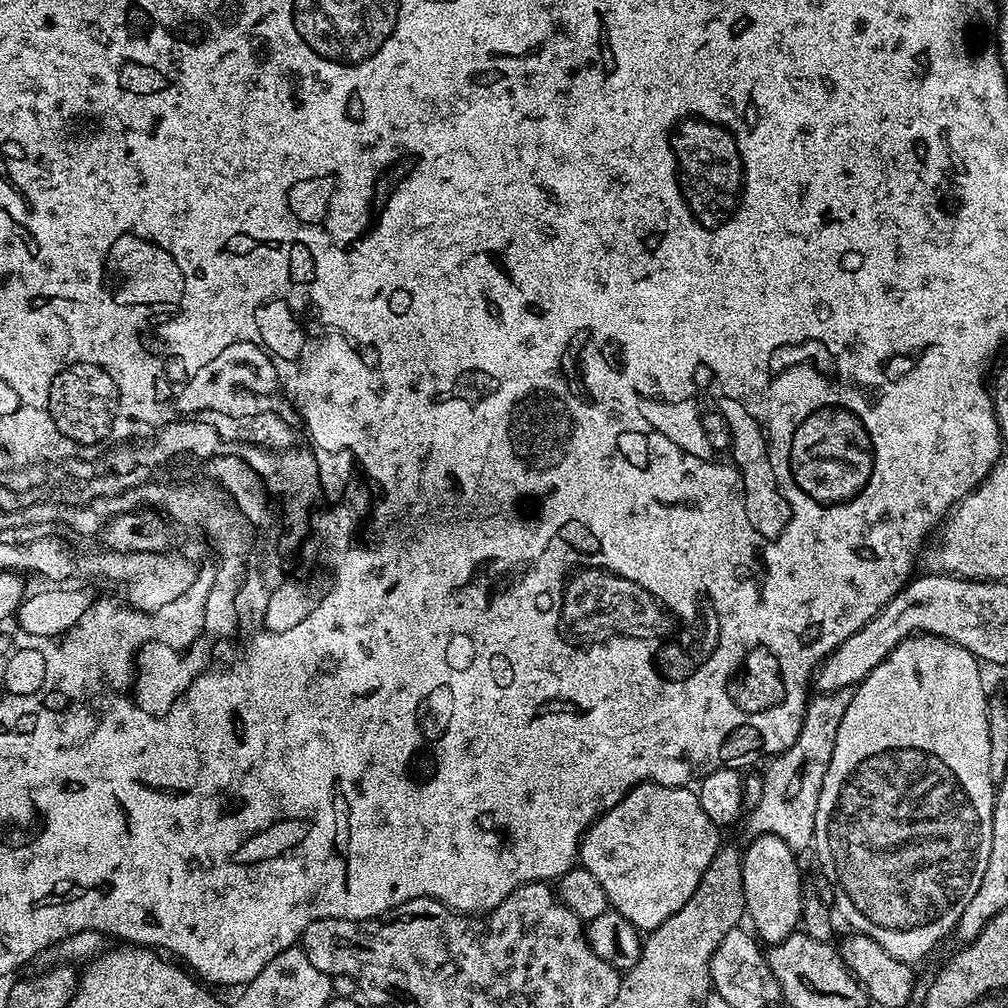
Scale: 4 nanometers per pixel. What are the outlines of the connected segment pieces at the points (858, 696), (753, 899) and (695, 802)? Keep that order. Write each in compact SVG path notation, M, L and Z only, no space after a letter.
M917 634L909 636L887 656L863 683L857 684L846 714L842 714L842 726L838 726L838 738L834 742L834 754L822 782L822 794L818 794L818 814L814 818L814 853L820 859L823 879L834 890L834 908L849 924L849 929L863 936L874 938L894 958L917 962L939 940L953 935L958 918L970 898L974 898L978 886L982 886L982 873L990 858L990 834L992 833L992 807L996 797L996 786L990 782L990 731L987 725L989 693L984 693L984 680L980 677L981 661L970 650L962 650L949 640L937 636Z
M757 836L751 841L752 845L743 849L744 865L742 866L742 886L744 887L744 907L747 919L752 919L751 927L755 935L765 945L781 944L786 937L800 928L800 897L802 895L802 883L800 884L800 864L797 853L782 842L777 836Z
M645 782L631 788L611 810L603 812L589 826L580 842L578 860L586 870L590 870L590 874L594 874L594 878L598 878L598 886L606 890L611 911L622 914L622 918L647 934L662 926L670 914L678 914L678 910L690 902L690 894L698 890L698 882L710 866L710 858L714 858L720 849L720 836L721 829L706 818L700 797L691 787L671 788Z

